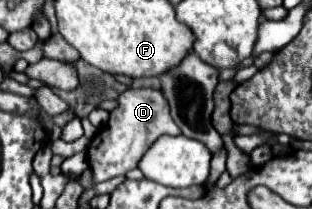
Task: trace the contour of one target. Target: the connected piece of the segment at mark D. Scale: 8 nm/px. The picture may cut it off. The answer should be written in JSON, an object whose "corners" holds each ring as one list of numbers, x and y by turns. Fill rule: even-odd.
{"corners":[[129,88,117,98,117,108,111,110,109,122,101,128,89,148,87,148,87,162,93,172,95,182,105,182,115,176,125,176,129,170,137,168,143,154,151,148,151,144,163,134,181,134,177,124,169,114,169,104,159,90,153,88]]}

